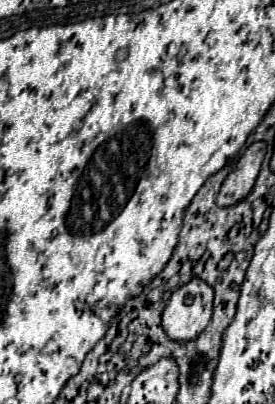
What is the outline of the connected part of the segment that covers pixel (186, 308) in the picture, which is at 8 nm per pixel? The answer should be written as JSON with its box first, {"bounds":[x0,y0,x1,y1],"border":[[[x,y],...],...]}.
{"bounds":[163,278,213,342],"border":[[[199,278],[171,294],[163,310],[163,328],[171,340],[191,342],[209,324],[213,314],[213,288]]]}

